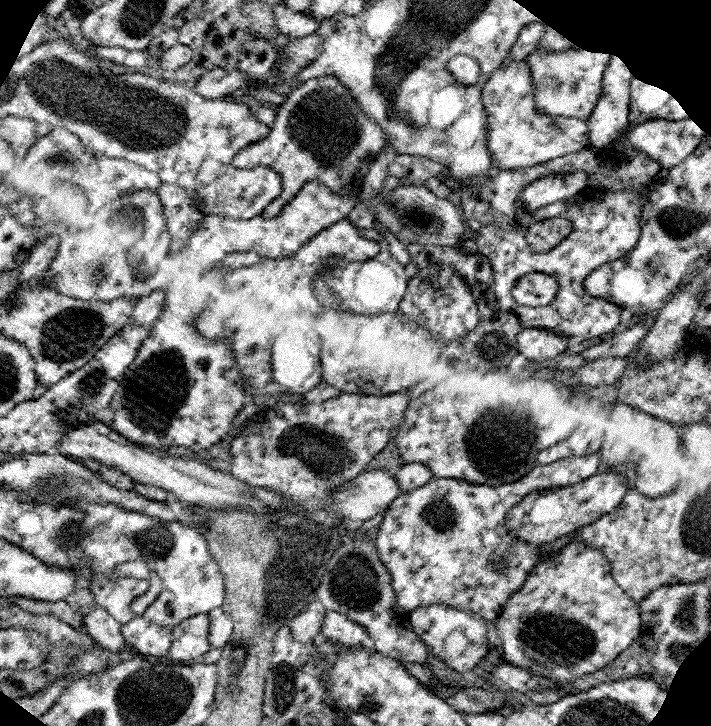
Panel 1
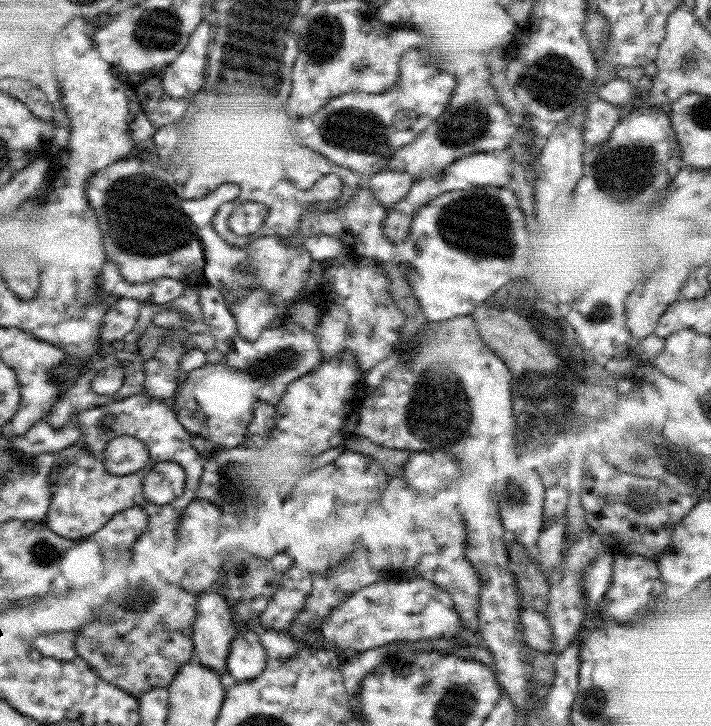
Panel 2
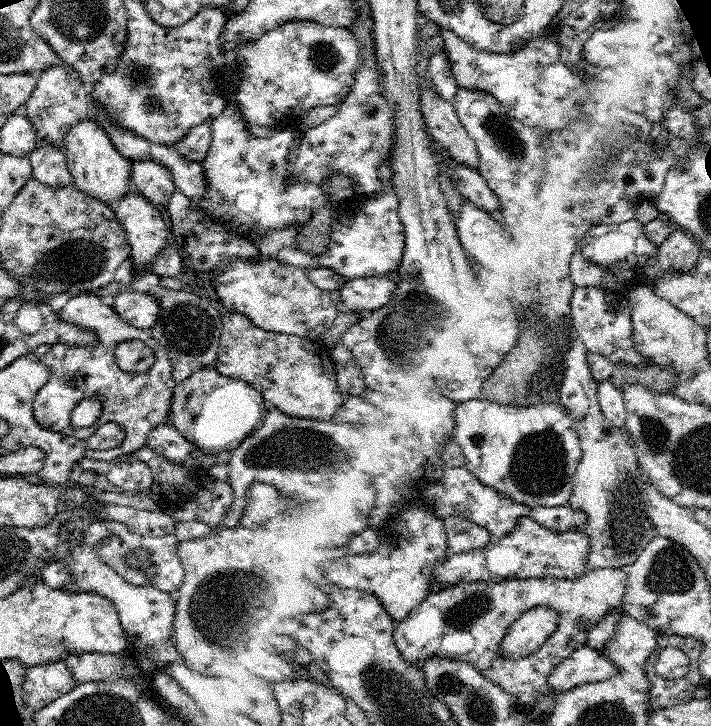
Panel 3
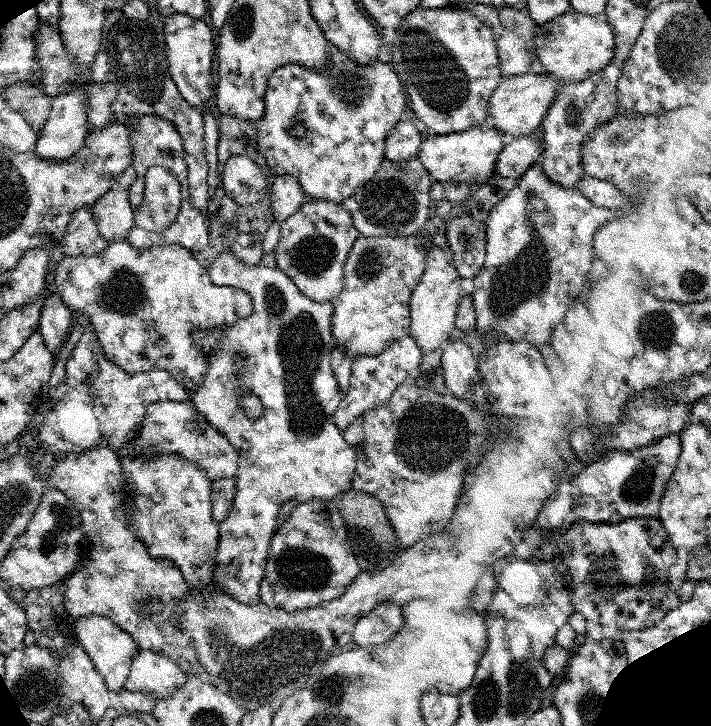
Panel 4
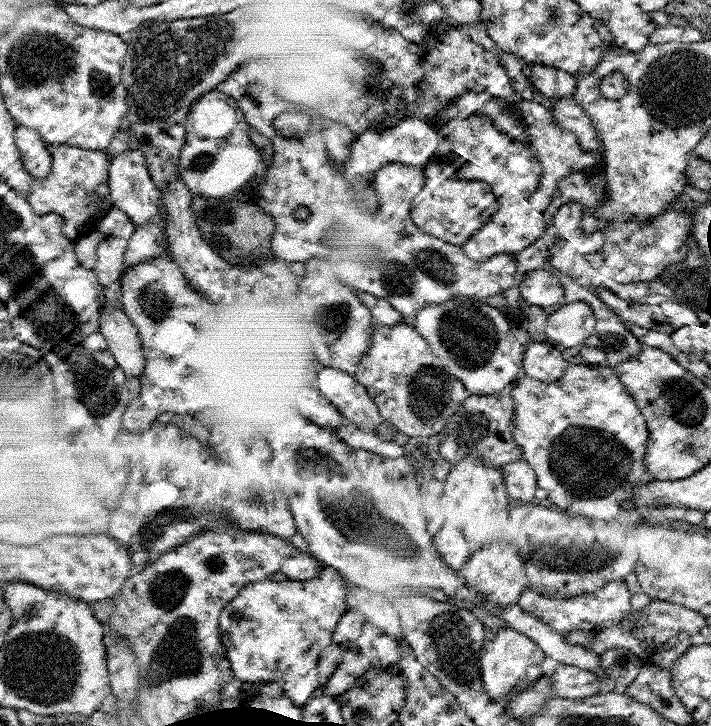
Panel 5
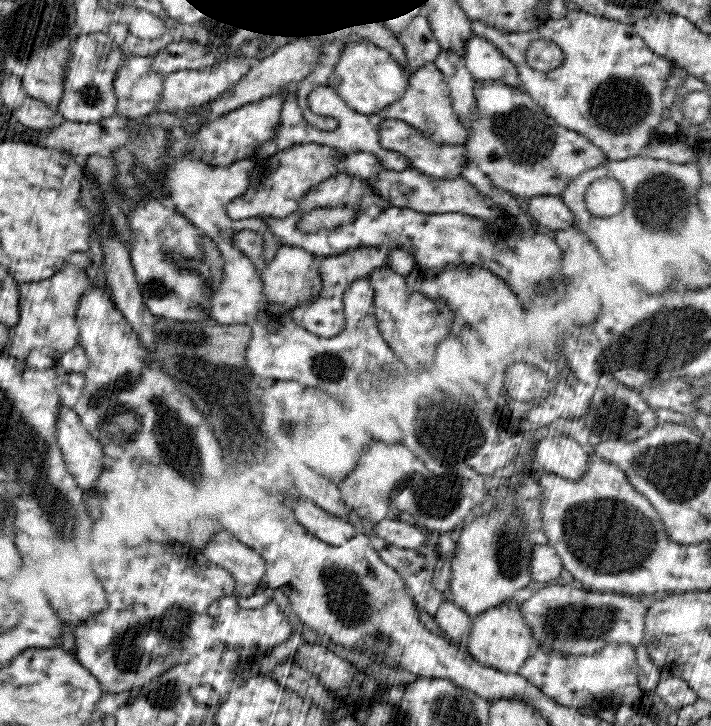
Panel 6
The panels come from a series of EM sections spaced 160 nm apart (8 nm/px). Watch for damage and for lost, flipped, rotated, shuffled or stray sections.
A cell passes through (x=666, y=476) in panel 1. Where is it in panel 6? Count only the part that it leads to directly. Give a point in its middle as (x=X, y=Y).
(x=456, y=624)

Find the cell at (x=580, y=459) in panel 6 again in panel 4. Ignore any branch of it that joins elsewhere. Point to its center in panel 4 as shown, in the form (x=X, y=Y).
(x=285, y=196)

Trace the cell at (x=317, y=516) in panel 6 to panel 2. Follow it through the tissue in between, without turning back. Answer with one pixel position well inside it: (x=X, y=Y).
(x=423, y=470)

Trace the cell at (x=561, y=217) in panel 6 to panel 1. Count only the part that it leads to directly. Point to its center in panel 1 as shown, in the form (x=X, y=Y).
(x=220, y=82)

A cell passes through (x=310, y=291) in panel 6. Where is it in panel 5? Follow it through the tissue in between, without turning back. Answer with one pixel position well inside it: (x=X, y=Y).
(x=338, y=137)

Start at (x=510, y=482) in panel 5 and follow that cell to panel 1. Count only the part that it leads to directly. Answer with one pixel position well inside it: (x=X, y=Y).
(x=535, y=342)

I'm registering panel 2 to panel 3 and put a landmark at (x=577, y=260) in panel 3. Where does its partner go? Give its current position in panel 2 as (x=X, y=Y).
(x=599, y=400)

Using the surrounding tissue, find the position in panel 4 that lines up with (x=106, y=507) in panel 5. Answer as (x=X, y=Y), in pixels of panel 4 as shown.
(x=678, y=453)

